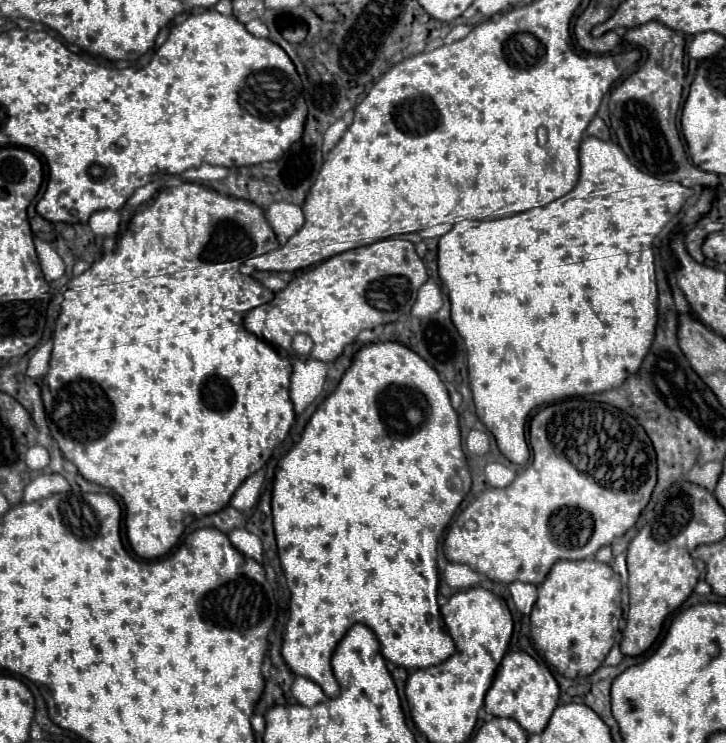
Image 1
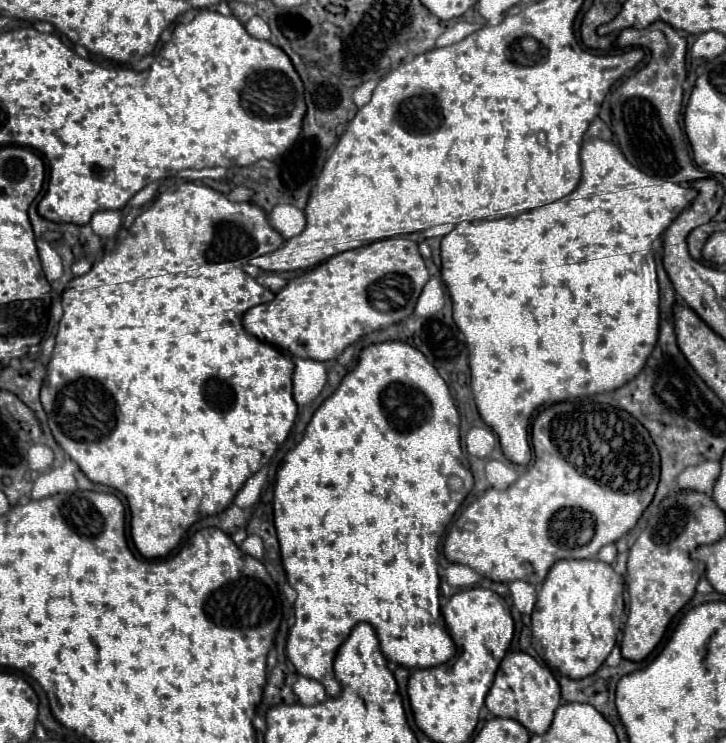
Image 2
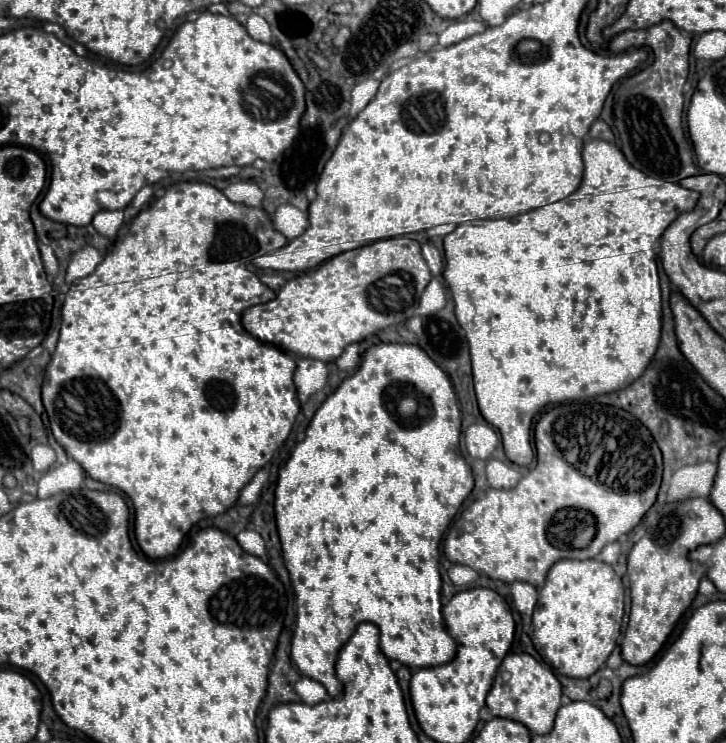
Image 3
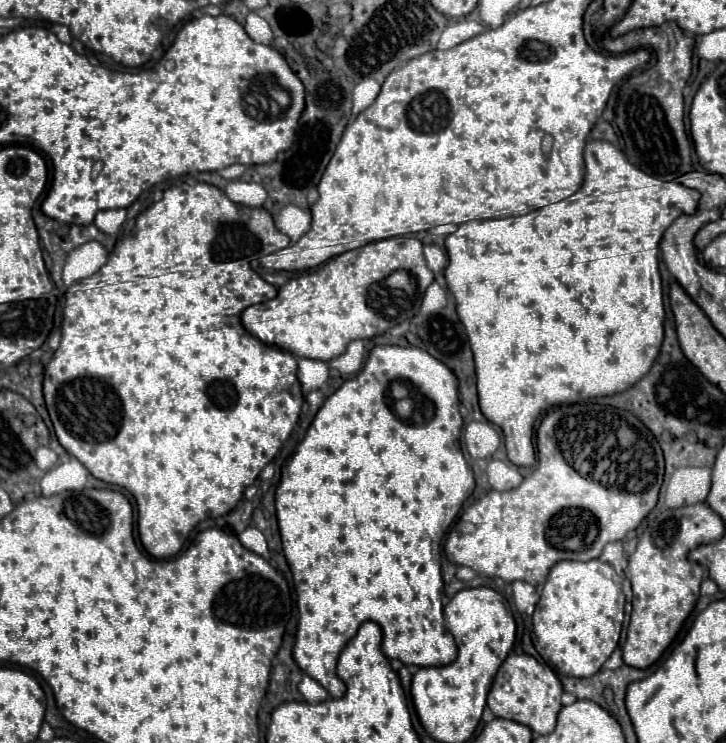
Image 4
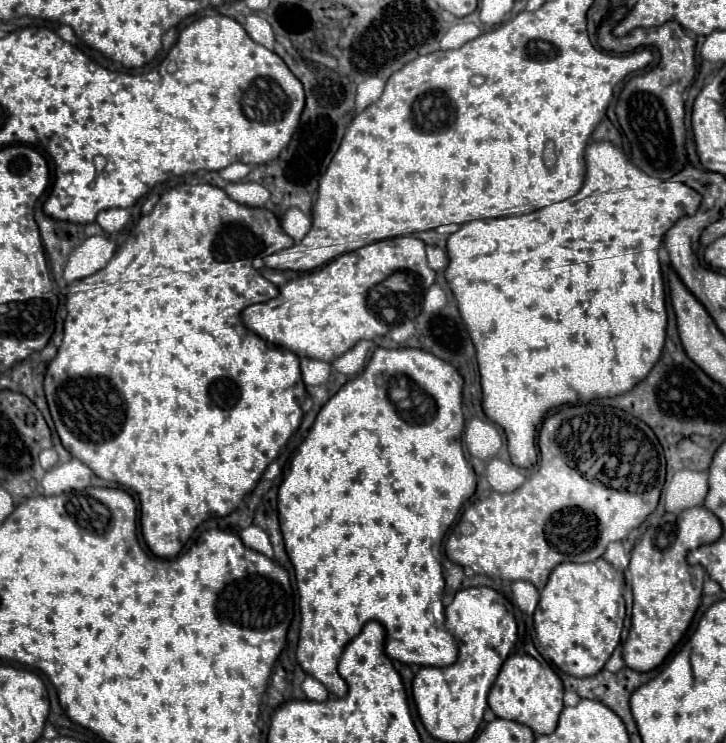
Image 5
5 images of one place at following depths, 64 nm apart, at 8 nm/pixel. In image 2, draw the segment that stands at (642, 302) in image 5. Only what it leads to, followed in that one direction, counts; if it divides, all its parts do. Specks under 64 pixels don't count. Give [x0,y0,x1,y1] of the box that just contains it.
[440,138,698,464]

